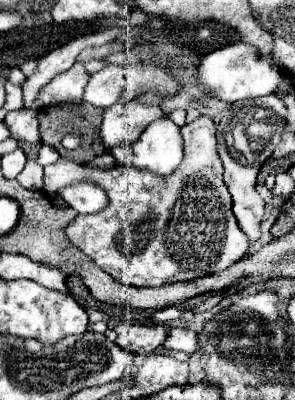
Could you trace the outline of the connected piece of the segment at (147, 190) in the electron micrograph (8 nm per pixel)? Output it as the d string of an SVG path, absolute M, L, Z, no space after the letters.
M200 116L192 124L182 126L184 138L184 160L168 178L160 178L148 170L140 170L126 164L116 164L112 170L88 170L86 166L60 158L56 164L44 168L43 191L55 194L66 186L66 182L92 180L108 192L110 204L102 212L82 214L68 228L66 236L86 256L90 256L104 272L122 284L136 288L154 288L168 282L186 282L214 274L228 268L248 252L248 236L240 230L232 206L230 194L222 180L222 160L216 150L216 124L210 116Z

